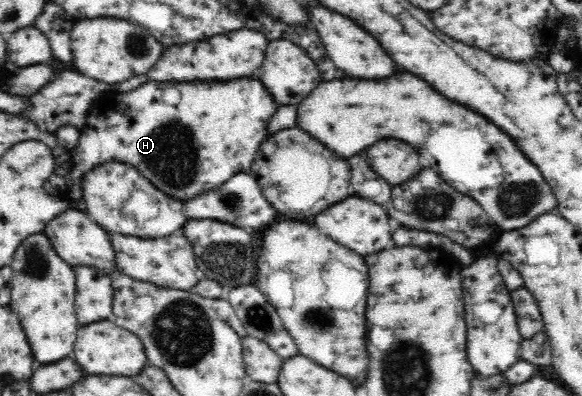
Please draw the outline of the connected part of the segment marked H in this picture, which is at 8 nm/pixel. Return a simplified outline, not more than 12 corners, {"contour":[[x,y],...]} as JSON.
{"contour":[[255,76],[93,100],[66,178],[134,166],[189,200],[243,172],[277,110]]}

